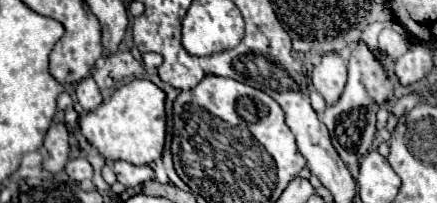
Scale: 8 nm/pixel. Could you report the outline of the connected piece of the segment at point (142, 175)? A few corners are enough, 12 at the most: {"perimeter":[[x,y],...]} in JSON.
{"perimeter":[[113,161],[117,181],[137,187],[155,179],[147,165]]}

